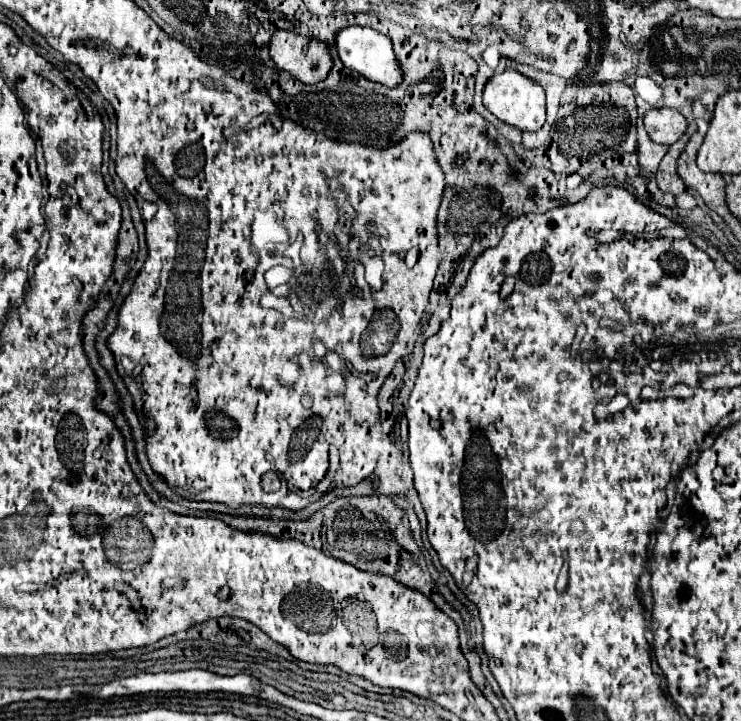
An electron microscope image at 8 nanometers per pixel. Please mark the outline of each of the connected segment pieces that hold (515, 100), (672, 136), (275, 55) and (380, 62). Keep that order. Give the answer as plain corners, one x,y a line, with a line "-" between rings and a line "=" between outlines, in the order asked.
508,69
500,75
494,75
484,87
482,101
484,101
484,107
494,117
498,117
500,121
504,121
512,127
518,127
520,131
538,131
546,121
544,89
514,69
=
660,107
644,115
644,127
654,143
672,145
678,141
678,135
686,131
686,119
674,109
=
276,31
272,35
270,57
278,69
288,71
306,85
326,79
332,69
330,53
322,41
300,37
290,31
=
344,27
336,35
336,49
338,49
338,55
340,55
342,63
348,69
364,75
370,81
378,81
382,85
396,87
400,83
400,79
402,79
398,59
396,59
394,51
392,51
390,37
378,33
378,31
370,29
370,27

